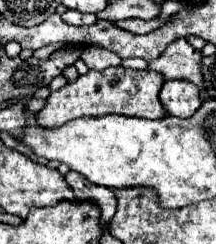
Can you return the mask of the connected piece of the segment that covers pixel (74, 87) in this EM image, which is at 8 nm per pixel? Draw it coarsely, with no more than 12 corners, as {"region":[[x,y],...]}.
{"region":[[88,70],[48,96],[38,124],[164,118],[162,74]]}

